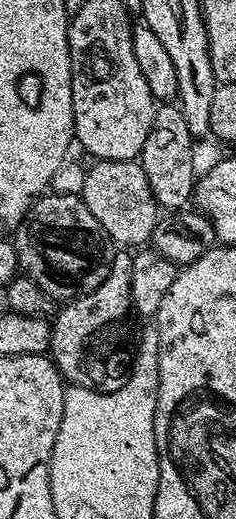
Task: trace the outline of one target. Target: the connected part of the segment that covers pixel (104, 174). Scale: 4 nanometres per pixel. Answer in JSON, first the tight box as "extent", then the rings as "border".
{"extent":[82,160,160,248],"border":[[[98,160],[93,165],[82,182],[82,203],[88,212],[92,212],[92,216],[96,216],[96,220],[100,220],[100,228],[108,232],[113,242],[121,245],[123,242],[126,246],[134,246],[133,248],[145,247],[158,223],[160,207],[152,196],[144,168],[134,160]]]}

